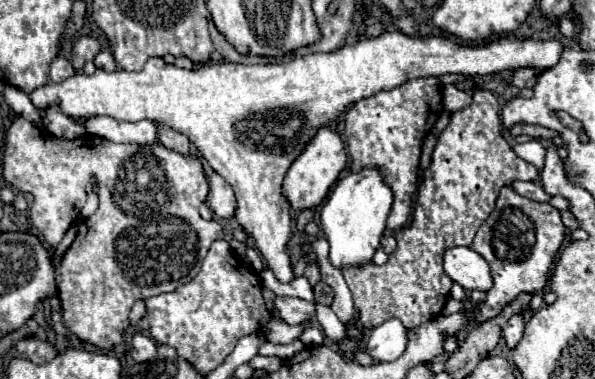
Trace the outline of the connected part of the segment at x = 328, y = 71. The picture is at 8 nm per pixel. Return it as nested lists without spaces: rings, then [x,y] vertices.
[[[384,32],[378,38],[358,40],[354,44],[348,44],[328,54],[308,54],[284,64],[248,66],[248,64],[212,62],[212,64],[196,66],[194,70],[182,70],[182,68],[176,68],[174,64],[166,64],[162,58],[152,58],[146,62],[146,66],[140,72],[96,70],[92,76],[82,72],[58,84],[46,82],[38,86],[36,90],[32,90],[28,98],[40,110],[46,110],[58,102],[60,110],[78,122],[84,122],[94,116],[112,116],[116,120],[126,120],[126,122],[140,122],[148,118],[154,122],[162,122],[170,126],[172,130],[188,136],[188,140],[196,146],[198,154],[212,166],[212,170],[220,174],[222,178],[226,178],[230,186],[234,188],[236,204],[238,204],[234,218],[248,234],[252,234],[252,240],[258,252],[264,256],[266,266],[276,274],[280,282],[290,282],[294,276],[292,276],[292,264],[286,252],[286,242],[292,234],[292,228],[290,228],[290,206],[282,192],[282,178],[286,170],[290,168],[292,160],[300,156],[300,152],[306,148],[308,140],[316,134],[320,126],[328,126],[332,120],[336,120],[338,114],[346,110],[346,106],[362,98],[370,98],[380,90],[392,90],[396,86],[402,86],[404,82],[414,78],[442,76],[448,72],[484,76],[484,74],[496,74],[502,70],[516,70],[516,68],[546,70],[558,64],[562,50],[564,46],[556,38],[532,40],[532,38],[520,38],[516,34],[510,34],[484,46],[462,46],[446,36],[422,38],[422,36],[408,36],[402,32]]]

